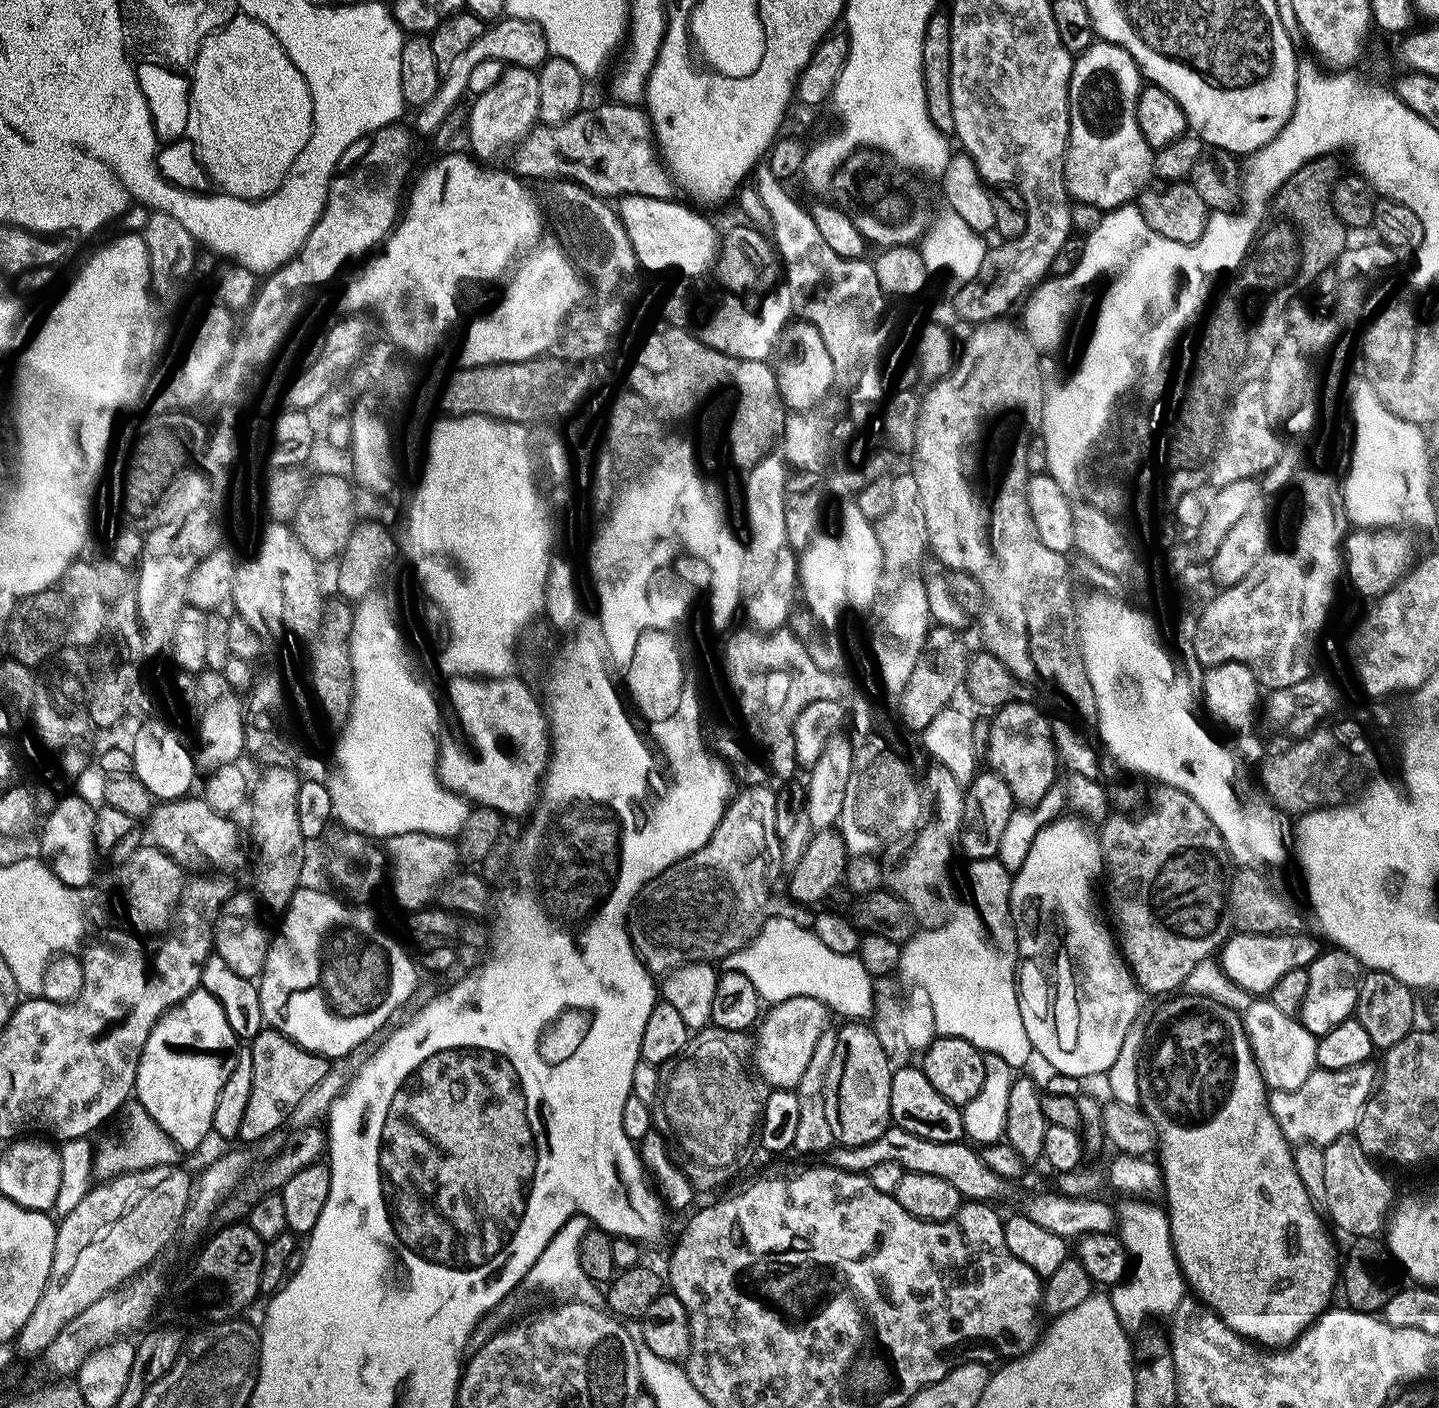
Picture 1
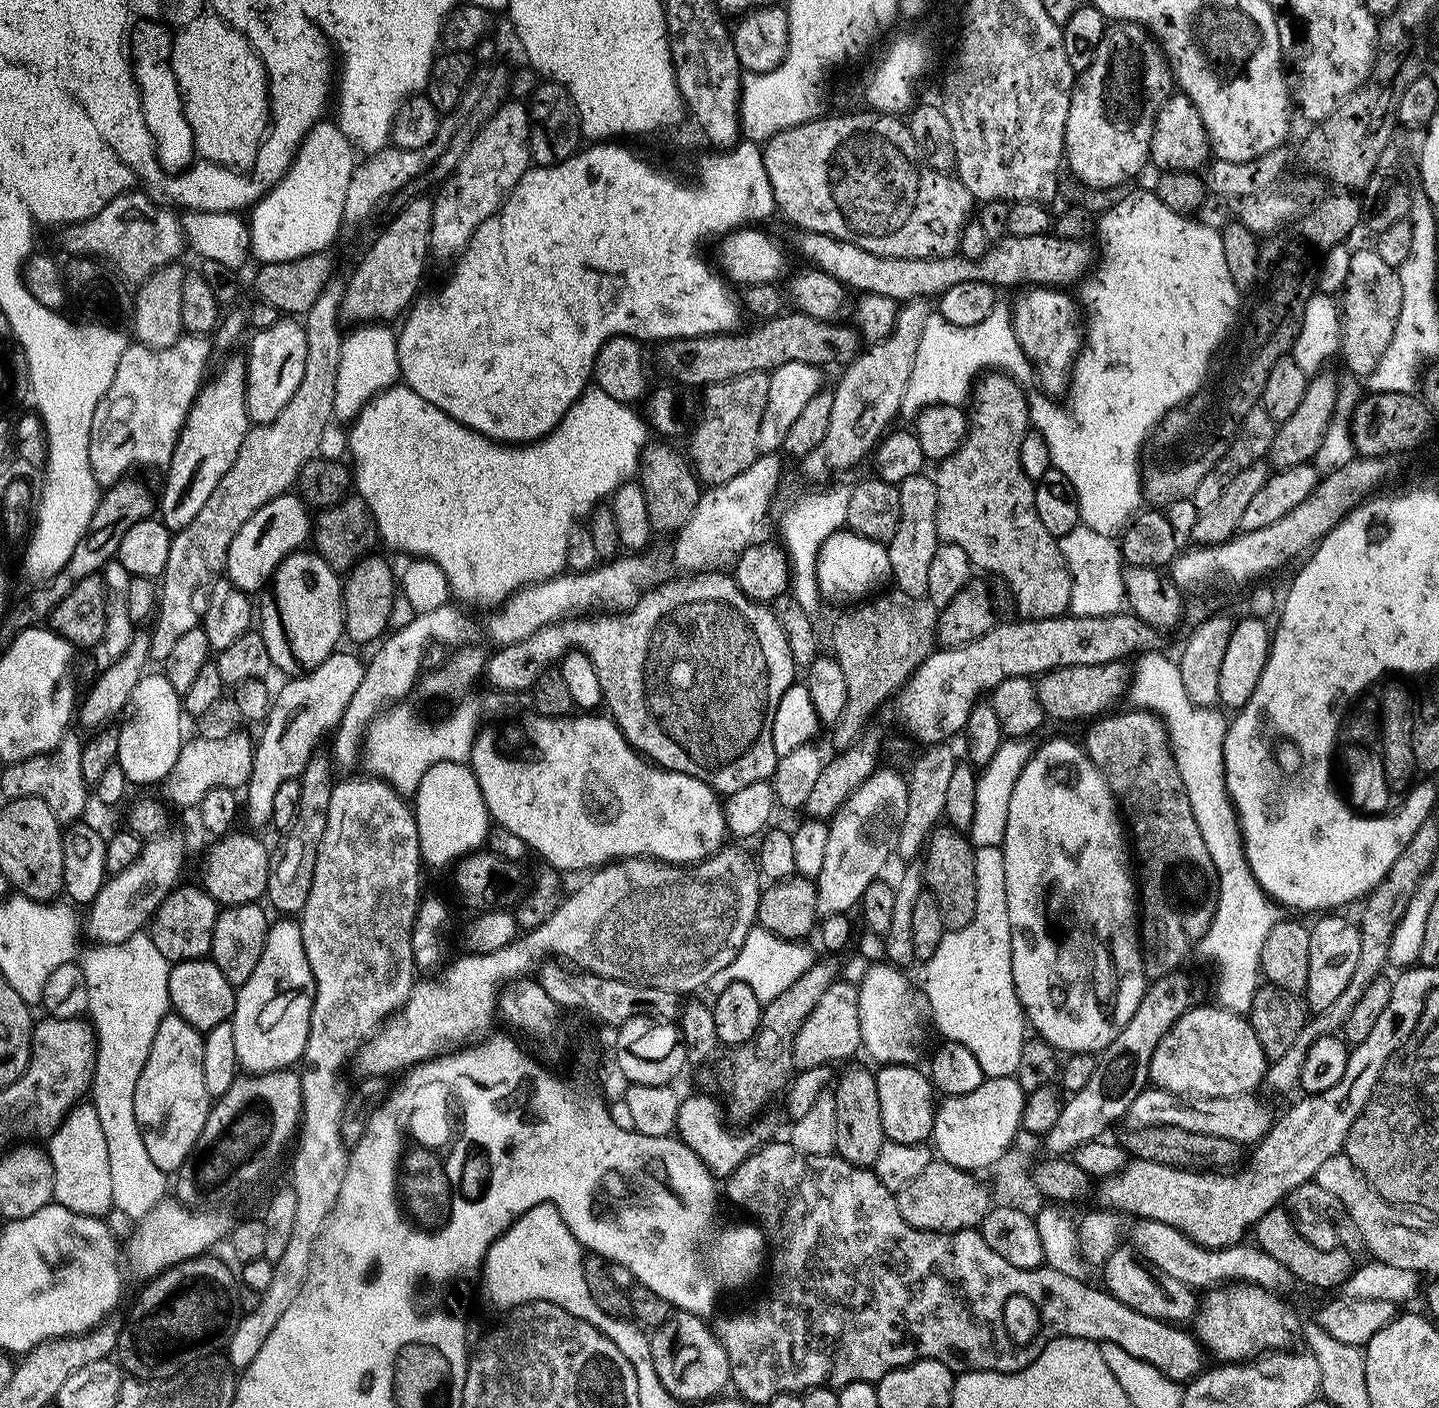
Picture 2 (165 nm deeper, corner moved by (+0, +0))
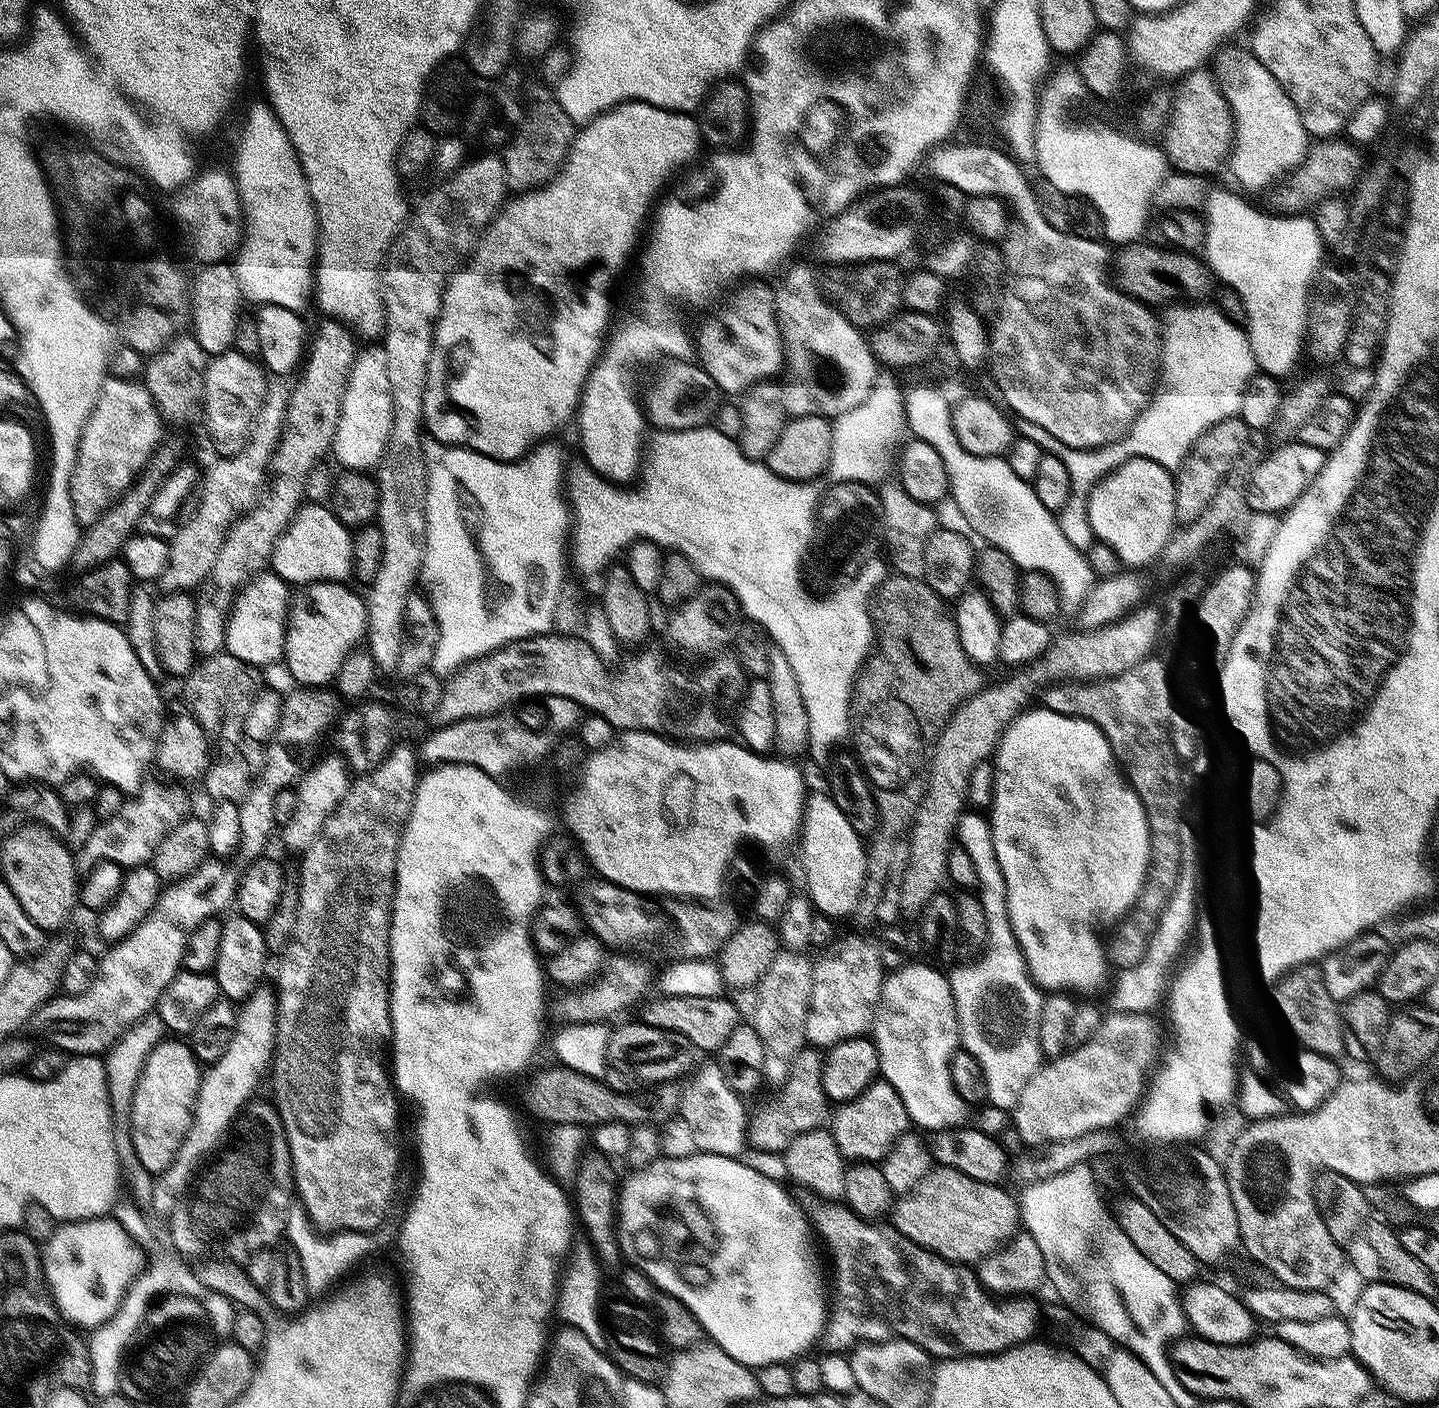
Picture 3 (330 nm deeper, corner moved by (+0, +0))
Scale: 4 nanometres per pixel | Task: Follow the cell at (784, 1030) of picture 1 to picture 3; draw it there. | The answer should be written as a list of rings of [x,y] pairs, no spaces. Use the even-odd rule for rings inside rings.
[[[867,935],[852,936],[849,940],[833,943],[829,956],[824,956],[815,961],[816,977],[812,991],[812,1005],[806,1022],[808,1044],[813,1048],[831,1050],[847,1040],[859,1040],[867,1037],[873,1031],[876,1023],[876,1008],[880,1005],[880,995],[886,975],[880,957],[880,946],[875,939],[867,940]]]

